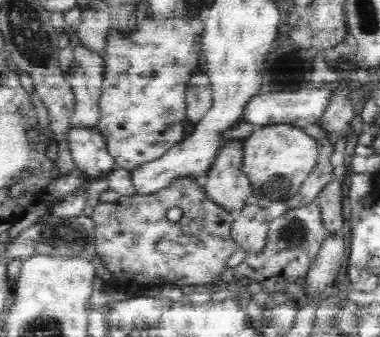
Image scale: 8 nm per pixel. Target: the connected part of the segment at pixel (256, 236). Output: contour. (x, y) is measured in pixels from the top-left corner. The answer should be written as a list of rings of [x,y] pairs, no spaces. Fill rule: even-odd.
[[[246,204],[236,214],[231,226],[231,235],[240,249],[248,253],[259,253],[266,244],[269,222],[272,217],[265,209]]]

